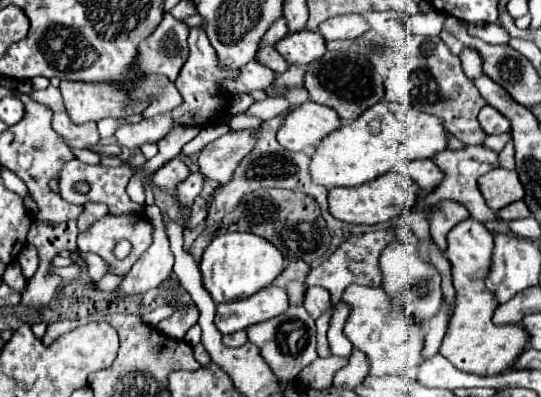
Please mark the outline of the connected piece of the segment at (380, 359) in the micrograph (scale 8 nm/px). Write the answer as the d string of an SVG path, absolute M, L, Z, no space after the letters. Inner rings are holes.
M350 285L342 295L350 305L350 317L344 325L344 335L350 339L354 347L364 351L370 359L370 375L396 375L404 369L416 367L422 357L422 337L424 325L410 323L406 317L394 313L394 299L382 287L360 287Z

